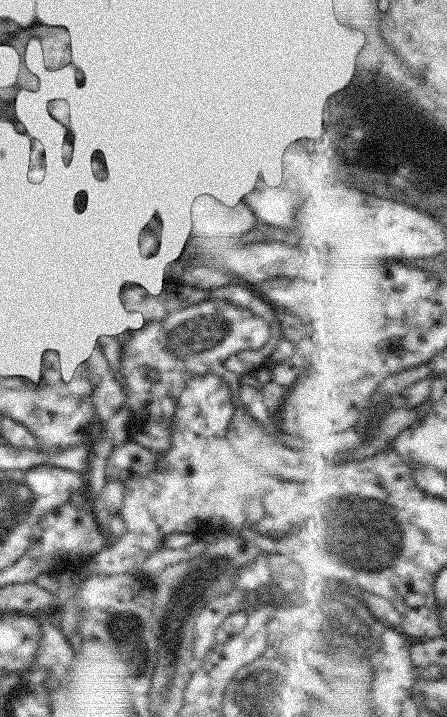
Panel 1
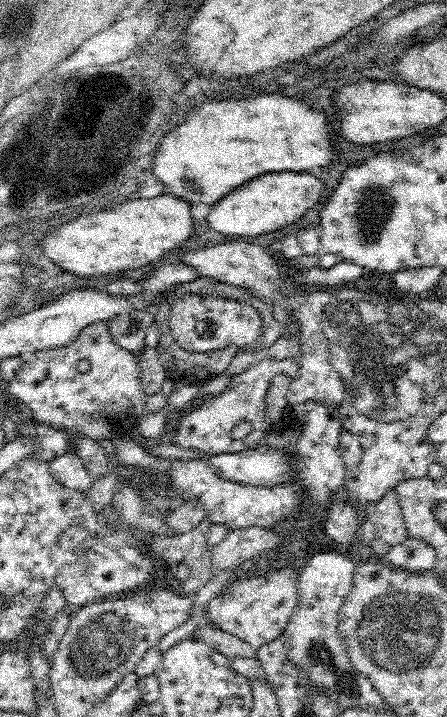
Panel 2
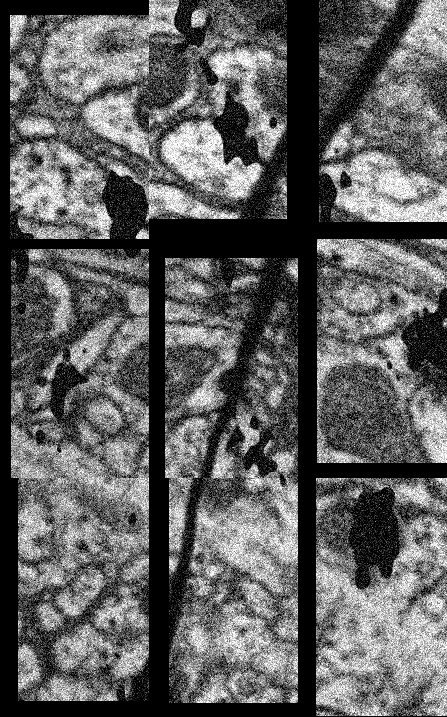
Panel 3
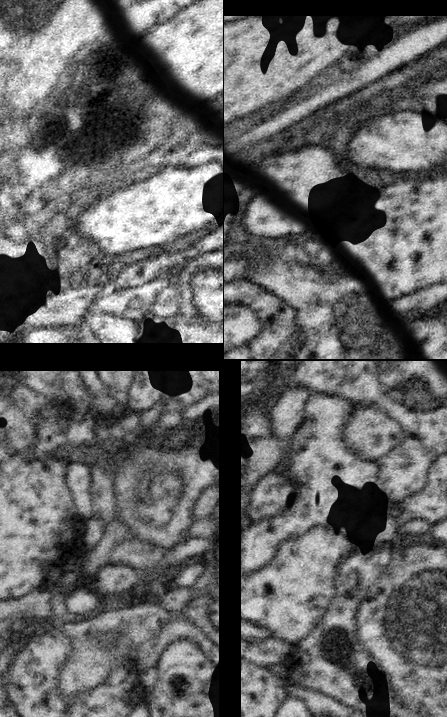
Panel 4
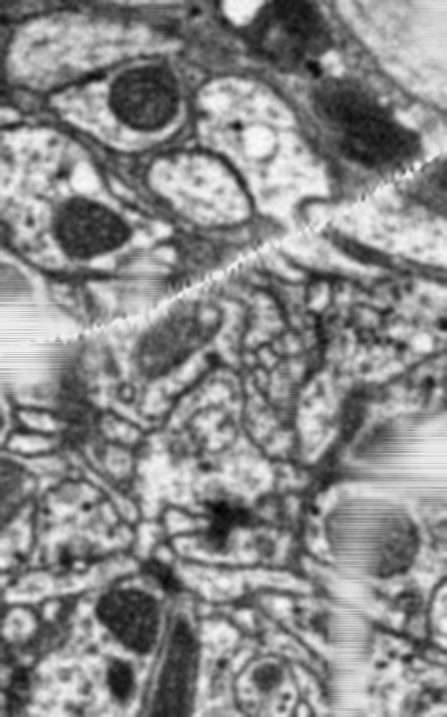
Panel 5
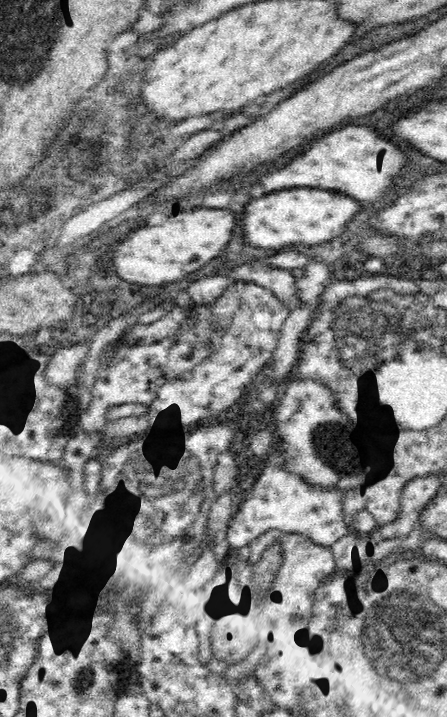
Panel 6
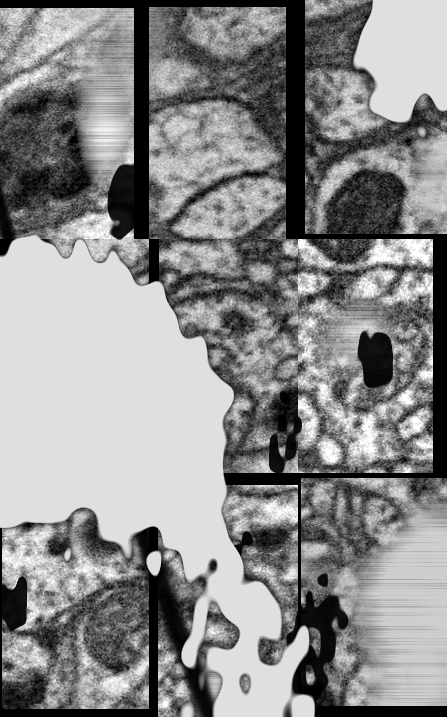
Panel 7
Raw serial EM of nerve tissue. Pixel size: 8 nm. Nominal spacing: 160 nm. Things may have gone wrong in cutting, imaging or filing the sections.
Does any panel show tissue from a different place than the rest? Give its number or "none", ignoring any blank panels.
none

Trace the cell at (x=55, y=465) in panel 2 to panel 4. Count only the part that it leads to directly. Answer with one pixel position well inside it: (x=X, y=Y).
(x=79, y=475)

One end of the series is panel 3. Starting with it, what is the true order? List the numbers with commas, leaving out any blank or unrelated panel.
3, 5, 1, 7, 2, 4, 6

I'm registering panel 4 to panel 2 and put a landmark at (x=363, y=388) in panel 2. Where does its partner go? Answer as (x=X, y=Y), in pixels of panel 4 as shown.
(x=402, y=371)

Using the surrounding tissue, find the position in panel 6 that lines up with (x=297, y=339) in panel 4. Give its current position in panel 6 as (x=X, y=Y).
(x=289, y=340)

